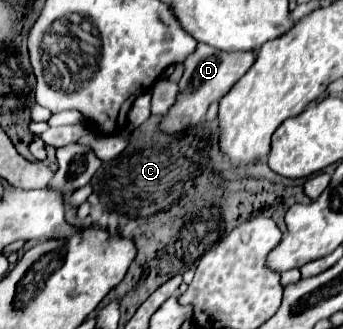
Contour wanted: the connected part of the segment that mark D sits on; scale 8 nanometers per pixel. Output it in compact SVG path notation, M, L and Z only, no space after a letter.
M199 45L197 51L193 55L189 55L189 59L185 59L185 73L179 81L179 89L181 89L181 95L177 97L177 103L169 109L167 115L163 115L163 121L161 121L161 131L165 133L175 133L175 131L183 131L185 127L191 127L191 125L197 125L209 105L217 99L221 99L249 69L251 65L255 63L255 53L253 51L237 51L237 53L225 53L225 51L219 51L215 47L209 47L209 45Z

